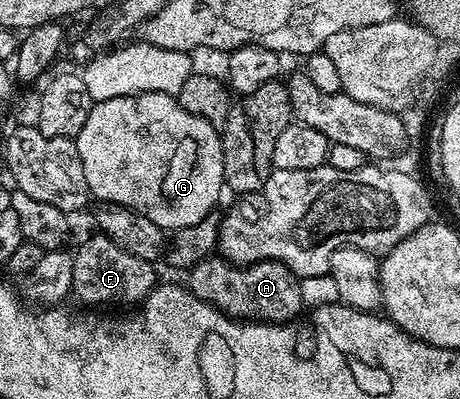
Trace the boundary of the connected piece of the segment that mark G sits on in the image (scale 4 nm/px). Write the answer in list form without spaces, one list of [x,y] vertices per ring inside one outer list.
[[[140,93],[131,97],[118,97],[95,102],[92,110],[88,113],[86,123],[82,131],[78,131],[74,138],[78,147],[78,155],[82,159],[82,171],[86,171],[86,183],[88,192],[93,198],[97,197],[97,202],[109,205],[121,205],[131,209],[133,213],[142,215],[150,219],[160,229],[165,231],[175,231],[182,227],[190,227],[202,219],[206,219],[213,212],[212,209],[220,201],[220,192],[225,192],[224,181],[224,157],[223,142],[221,141],[221,130],[215,125],[211,125],[208,118],[200,116],[198,113],[191,113],[187,107],[178,103],[175,96],[166,93]]]

